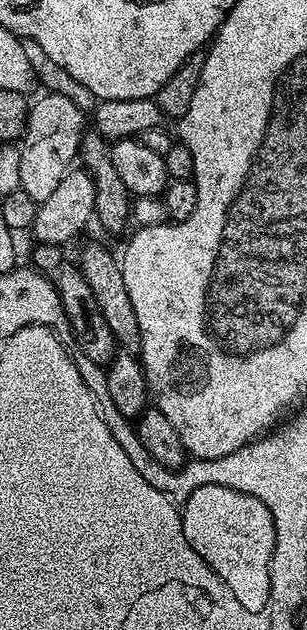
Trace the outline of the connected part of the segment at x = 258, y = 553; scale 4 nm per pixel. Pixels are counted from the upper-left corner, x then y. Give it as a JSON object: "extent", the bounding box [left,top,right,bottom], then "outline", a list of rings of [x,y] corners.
{"extent":[181,482,277,614],"outline":[[[212,482],[200,485],[195,492],[188,495],[181,506],[181,523],[184,536],[195,552],[202,556],[211,572],[226,581],[231,592],[251,610],[259,610],[265,614],[270,612],[270,570],[273,559],[274,544],[277,542],[274,517],[270,509],[258,497],[243,493],[227,485]]]}

